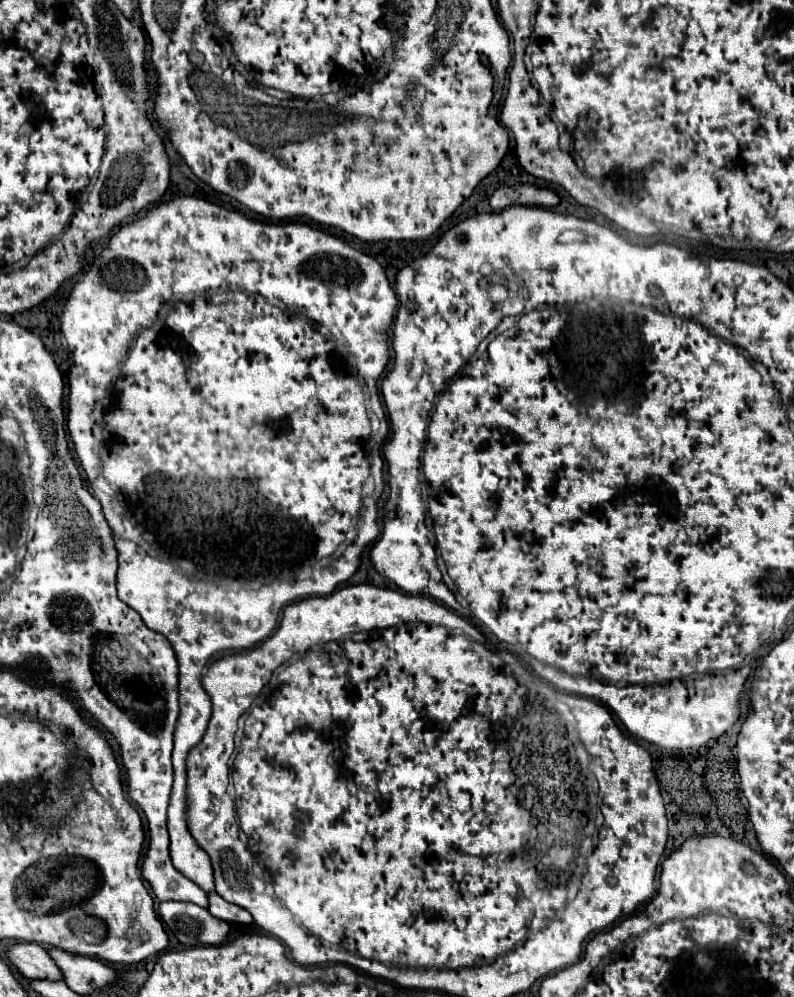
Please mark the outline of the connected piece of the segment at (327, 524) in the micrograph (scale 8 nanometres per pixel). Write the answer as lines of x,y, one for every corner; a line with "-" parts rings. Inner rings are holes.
176,197
176,199
168,201
168,203
162,203
162,205
154,207
154,209
152,209
152,211
150,211
144,219
140,219
140,221
136,221
136,223
130,223
130,225
122,227
122,229
120,229
120,231
118,231
118,233
116,233
116,235
108,241
108,245
106,245
104,249
98,249
98,251
96,251
94,261
90,263
90,267
88,267
88,271
86,271
86,277
84,277
80,283
76,283
76,287
74,287
74,291
72,291
72,295
70,295
68,303
66,303
66,307
64,307
64,313
62,313
62,335
64,335
66,343
68,343
68,347
74,347
74,365
72,365
70,375
68,375
68,381
70,381
70,393
72,393
72,395
70,395
68,429
70,429
70,437
72,437
74,449
76,449
78,461
80,461
80,465
86,469
86,473
88,473
88,479
90,479
90,481
96,481
96,479
102,475
102,477
110,483
110,487
112,487
114,491
120,491
120,493
124,495
124,501
126,501
126,505
128,505
128,509
130,509
132,517
136,519
136,523
138,523
138,525
142,525
142,527
144,527
146,537
148,537
148,539
146,539
146,541
148,541
148,551
152,551
152,555
154,555
154,557
152,557
152,555
148,555
148,553
146,553
140,545
136,545
134,541
130,541
130,539
122,539
122,533
124,533
124,523
122,523
122,515
114,511
114,505
112,505
112,503
114,503
114,497
112,497
112,495
102,493
100,489
96,489
96,495
98,495
98,499
100,499
100,503
102,503
104,517
106,517
106,521
110,523
110,527
112,527
112,531
114,531
114,541
116,541
116,549
118,549
118,563
120,563
120,567
118,567
118,597
120,597
120,599
122,599
128,607
132,607
134,611
138,611
138,613
140,613
140,617
142,617
142,621
146,623
146,627
150,627
150,629
154,629
154,631
158,631
158,633
166,635
166,637
168,637
168,641
172,643
174,651
176,651
176,657
178,657
178,665
180,665
180,717
178,717
176,731
174,731
174,751
172,751
172,765
174,765
174,791
172,791
172,797
170,797
170,807
168,807
170,857
172,857
174,867
176,867
182,875
186,875
190,881
194,881
200,889
204,889
206,893
214,893
214,891
216,891
216,887
214,887
214,871
212,871
212,863
210,863
210,857
208,857
208,855
206,855
206,853
198,847
198,843
194,843
194,837
188,833
190,829
188,829
188,823
186,823
186,815
188,815
188,793
186,793
186,757
188,757
190,749
192,749
192,747
196,747
196,743
200,743
200,739
204,737
204,731
206,731
206,725
208,725
208,719
210,719
210,713
212,713
212,701
210,701
210,695
208,695
208,693
204,691
204,687
202,687
202,669
204,669
204,665
206,665
206,661
208,661
210,657
219,656
223,653
239,652
250,649
250,647
254,647
256,643
264,641
264,639
266,639
266,637
274,631
274,627
276,627
276,623
278,623
278,617
280,617
280,611
282,611
282,607
284,607
286,603
292,603
292,601
296,601
296,599
300,599
300,597
304,599
304,597
314,597
314,595
328,595
328,593
332,593
332,591
336,589
336,585
340,585
342,581
350,579
350,577
352,577
352,573
358,569
358,563
360,563
360,553
364,551
364,547
376,541
376,537
378,537
378,533
380,533
380,531
378,531
378,525
376,525
376,515
378,515
376,501
380,499
380,495
382,495
382,491
384,491
384,481
382,481
382,463
380,463
378,459
374,459
374,461
372,461
372,467
370,467
370,465
368,465
368,461
366,461
366,451
364,451
364,445
368,443
368,439
370,439
370,433
372,433
372,431
370,431
370,421
368,421
368,415
366,415
366,405
364,405
364,403
366,403
366,397
362,395
362,387
364,387
364,391
366,391
366,393
370,393
370,407
372,407
372,411
376,413
376,417
378,417
378,419
380,419
380,423
382,423
382,425
380,425
380,435
382,435
382,437
386,437
386,433
388,433
388,423
386,423
384,409
382,409
382,405
380,405
380,397
378,397
378,379
380,379
380,375
382,375
382,371
384,371
384,367
386,367
386,363
388,363
388,357
390,357
390,351
388,351
388,335
386,335
386,331
388,331
388,327
390,327
390,323
392,323
392,317
394,317
396,305
398,305
396,293
392,291
392,287
390,287
390,283
388,283
388,279
386,279
384,269
380,267
380,263
378,263
376,259
372,259
370,255
366,255
366,253
362,253
362,251
352,249
352,247
350,247
350,245
346,245
342,239
338,239
338,237
334,237
334,235
330,235
330,233
324,233
324,231
320,231
320,229
312,229
309,224
296,221
290,221
283,224
260,223
260,221
254,221
254,219
242,214
239,211
230,211
230,209
227,209
226,207
214,205
214,203
210,203
210,201
206,201
206,199
200,199
200,197
-
164,303
168,303
168,311
166,311
166,315
160,315
160,319
156,319
156,317
158,317
158,311
162,309
162,305
164,305
-
342,349
348,350
348,353
352,353
352,357
356,359
358,379
360,379
362,387
358,387
358,381
354,379
354,363
350,363
350,355
346,355
346,351
342,351
-
102,421
106,423
106,431
108,431
110,435
108,435
108,441
106,441
106,449
108,449
108,451
100,453
100,459
102,459
102,463
100,463
96,450
98,447
98,442
94,436
93,429
-
240,479
248,479
248,481
252,483
252,487
256,487
256,491
258,491
260,495
254,495
254,489
250,487
250,483
240,481
-
362,481
364,481
364,489
362,489
362,495
364,495
364,507
362,507
362,499
360,499
360,487
362,487
-
360,509
362,509
362,515
360,515
360,521
358,521
358,533
356,533
354,541
352,541
352,543
348,543
348,545
344,547
344,551
340,553
340,557
332,559
326,567
314,569
314,573
312,573
312,577
310,577
310,579
304,579
304,581
282,581
282,579
296,579
296,577
302,577
304,573
308,573
308,571
312,569
310,565
312,565
312,561
314,561
314,559
322,559
322,557
332,555
332,553
338,549
338,545
346,541
346,539
344,539
344,533
346,533
348,529
352,529
352,527
354,527
354,521
356,521
356,517
358,517
-
232,521
244,521
244,531
236,531
238,527
236,527
236,523
234,523
234,527
232,527

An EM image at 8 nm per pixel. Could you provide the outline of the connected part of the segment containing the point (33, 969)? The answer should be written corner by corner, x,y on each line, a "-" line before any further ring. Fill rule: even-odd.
18,943
8,951
10,961
28,979
48,979
62,981
62,971
50,953
36,943

